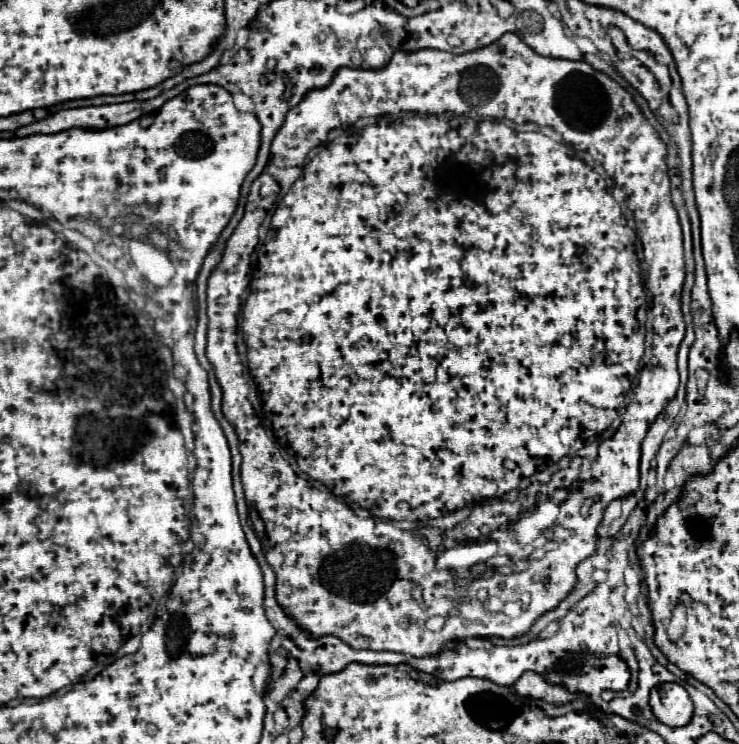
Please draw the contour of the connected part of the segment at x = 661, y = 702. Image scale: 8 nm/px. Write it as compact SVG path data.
M669 682L651 690L651 710L667 726L685 726L693 716L693 702L681 684Z

